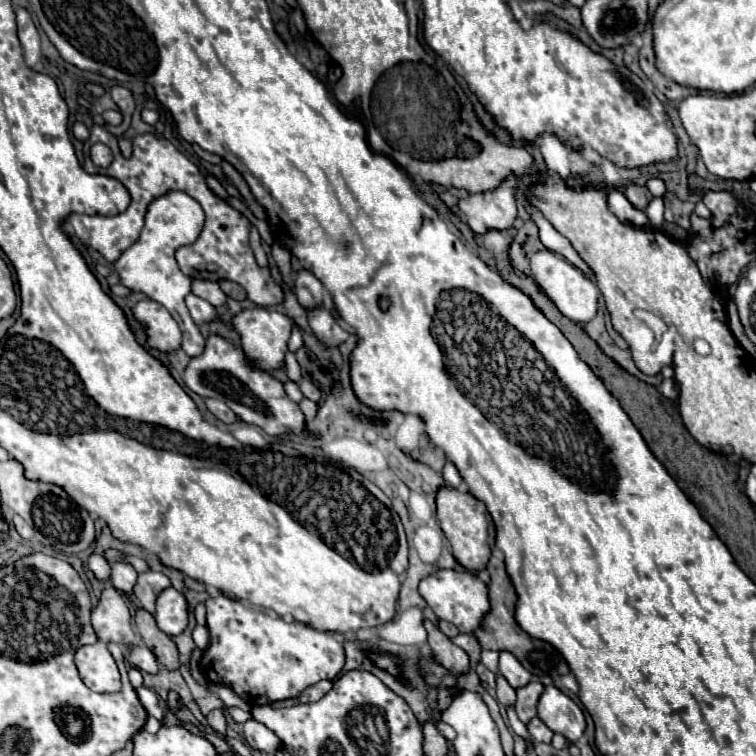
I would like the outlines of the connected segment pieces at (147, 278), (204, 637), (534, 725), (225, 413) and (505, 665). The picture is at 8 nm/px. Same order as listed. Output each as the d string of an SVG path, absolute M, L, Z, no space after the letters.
M169 191L161 197L157 197L155 201L151 201L151 205L147 207L145 227L141 231L139 241L135 245L131 245L113 263L123 287L127 287L131 293L147 295L149 299L163 305L173 315L173 319L177 321L177 325L181 329L181 337L183 337L181 339L181 349L189 357L197 357L199 353L203 353L205 339L201 337L199 327L189 317L185 297L191 291L191 277L181 273L181 269L177 267L175 251L181 245L191 245L199 237L199 233L203 229L203 223L205 223L205 213L193 197L189 197L183 191Z
M197 625L195 631L193 631L193 641L195 641L195 645L197 645L201 651L205 651L207 645L209 645L209 631L207 631L207 627Z
M533 717L529 723L527 723L527 731L529 735L539 741L539 743L551 743L551 737L553 737L553 731L539 719L539 717Z
M205 399L205 405L223 423L235 423L237 421L237 415L223 401L219 401L219 399Z
M507 651L499 653L499 671L509 681L509 685L513 689L527 685L529 679L531 679L531 673L527 673L527 669L523 669L523 665Z

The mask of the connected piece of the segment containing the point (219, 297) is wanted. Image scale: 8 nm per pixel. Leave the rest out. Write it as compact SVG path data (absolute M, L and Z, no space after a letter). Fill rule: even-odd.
M193 281L193 293L205 301L209 301L213 307L221 307L225 305L227 295L219 289L219 285L215 281Z

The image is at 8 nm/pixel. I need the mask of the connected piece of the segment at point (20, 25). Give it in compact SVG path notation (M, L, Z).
M25 9L17 11L17 35L23 47L23 57L29 67L33 67L41 59L41 39L31 21L31 15Z

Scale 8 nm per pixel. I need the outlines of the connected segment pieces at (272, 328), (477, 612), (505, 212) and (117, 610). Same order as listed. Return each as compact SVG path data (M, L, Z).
M265 307L243 309L235 317L231 317L231 329L235 329L241 337L243 355L249 359L249 363L255 369L263 369L263 371L275 371L285 367L285 353L287 353L291 327L293 327L293 321L289 317L277 311L269 311Z
M441 569L429 577L425 577L419 583L419 593L427 601L427 605L435 611L439 619L445 619L453 623L461 633L471 633L479 627L479 621L483 621L483 613L489 609L487 601L487 585L479 581L473 573L469 571L451 571L451 569Z
M509 175L501 181L499 187L467 195L459 201L459 209L467 215L467 225L475 233L487 233L491 229L509 229L517 219L517 177Z
M105 587L99 595L99 603L91 611L91 623L103 643L115 641L131 647L133 625L125 599L115 587Z

